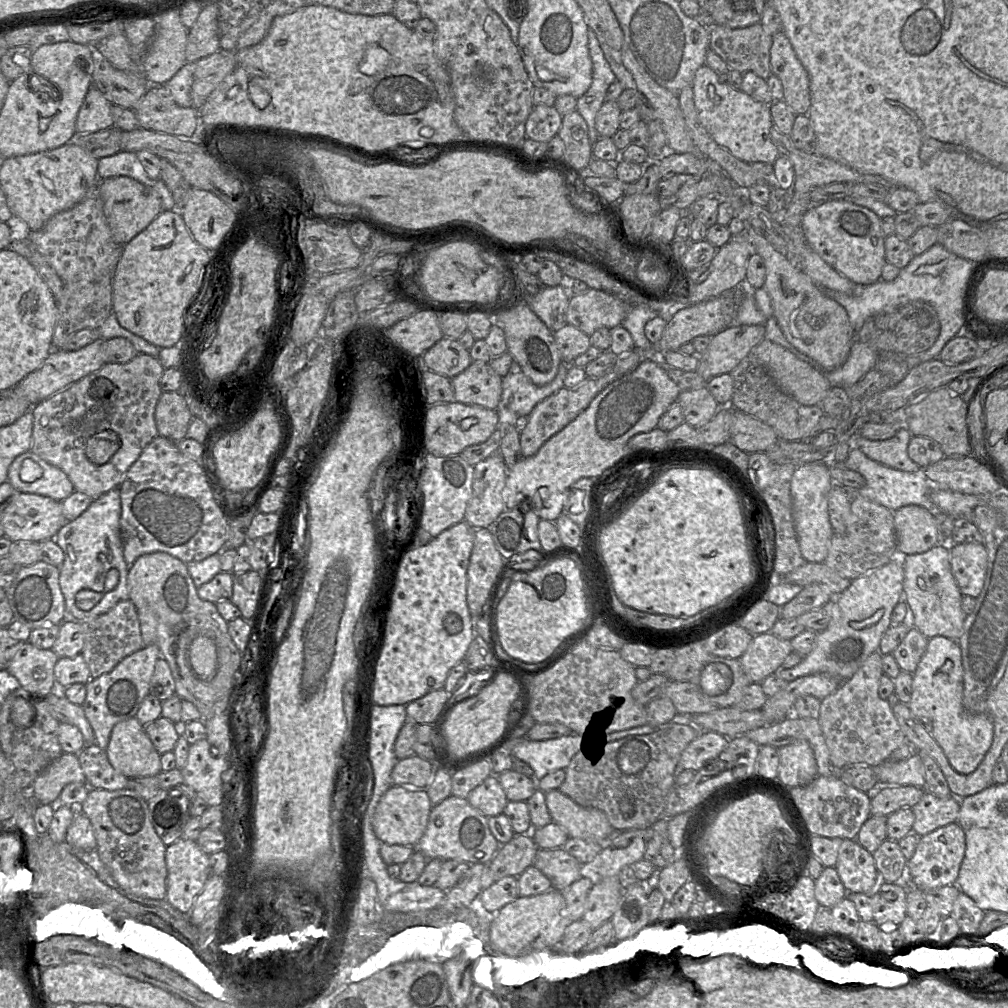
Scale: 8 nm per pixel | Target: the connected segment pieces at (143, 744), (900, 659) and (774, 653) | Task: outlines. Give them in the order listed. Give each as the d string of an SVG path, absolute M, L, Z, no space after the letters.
M136 717L112 729L106 754L113 769L128 779L156 777L161 772L161 756Z
M911 626L905 638L891 653L901 671L911 674L915 672L927 644L928 638L917 628Z
M767 632L753 636L739 660L750 682L761 683L769 675L777 673L792 652L790 640Z

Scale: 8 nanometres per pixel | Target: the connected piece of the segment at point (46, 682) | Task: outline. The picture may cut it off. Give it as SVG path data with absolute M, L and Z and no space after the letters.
M21 642L6 670L33 696L45 697L59 691L54 678L54 667L59 658L52 649L40 649L29 642Z

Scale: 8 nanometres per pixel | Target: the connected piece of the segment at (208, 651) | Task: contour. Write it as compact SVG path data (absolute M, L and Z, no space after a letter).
M199 636L190 646L190 665L195 677L202 681L212 680L217 673L217 649L213 640Z

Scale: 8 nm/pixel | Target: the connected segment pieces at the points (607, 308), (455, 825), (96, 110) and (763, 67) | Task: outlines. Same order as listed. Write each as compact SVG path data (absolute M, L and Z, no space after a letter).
M588 289L581 295L571 295L566 310L566 324L586 335L600 328L612 329L622 324L628 314L628 306L611 294Z
M450 795L432 807L425 832L413 848L431 860L463 861L475 865L488 864L500 844L489 829L487 817L473 808L467 799Z
M94 86L85 96L76 119L77 134L101 131L114 126L112 103Z
M761 22L744 28L721 25L710 28L710 49L719 55L730 69L741 73L752 71L765 80L772 74L772 40L773 37L765 32Z

